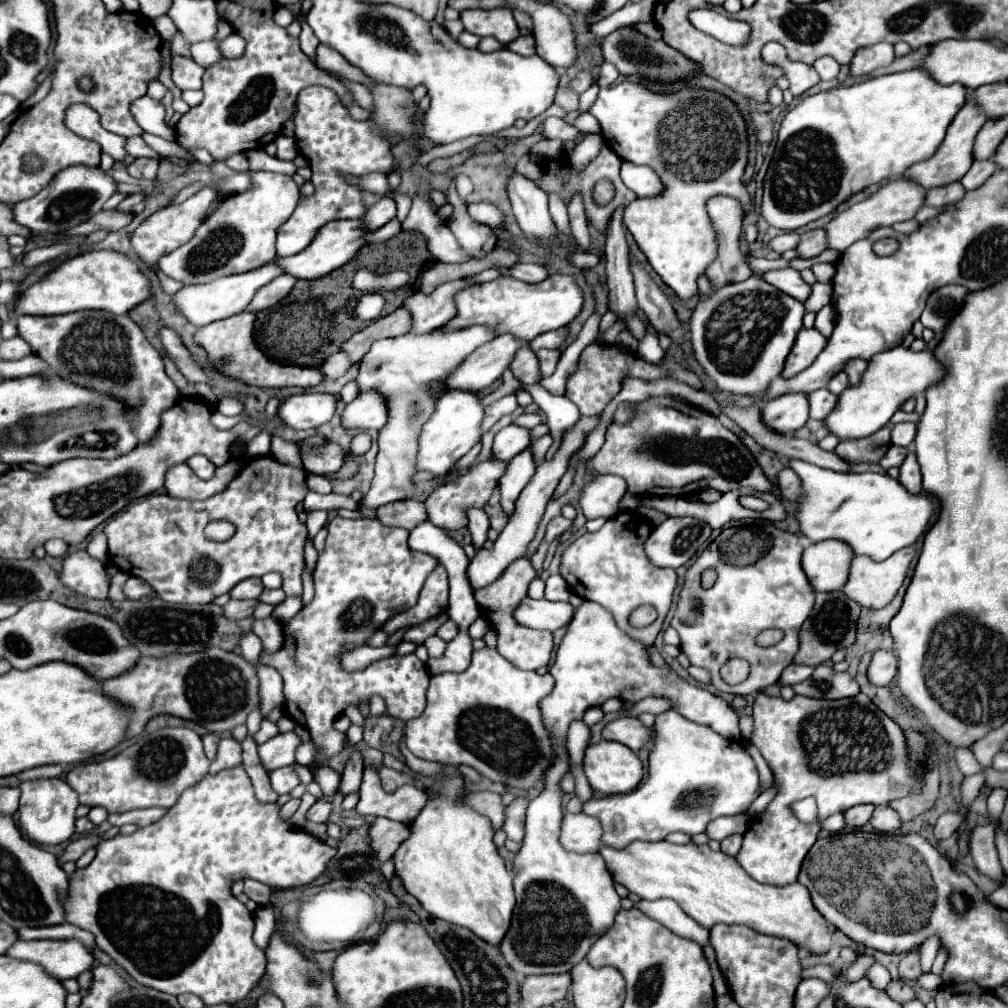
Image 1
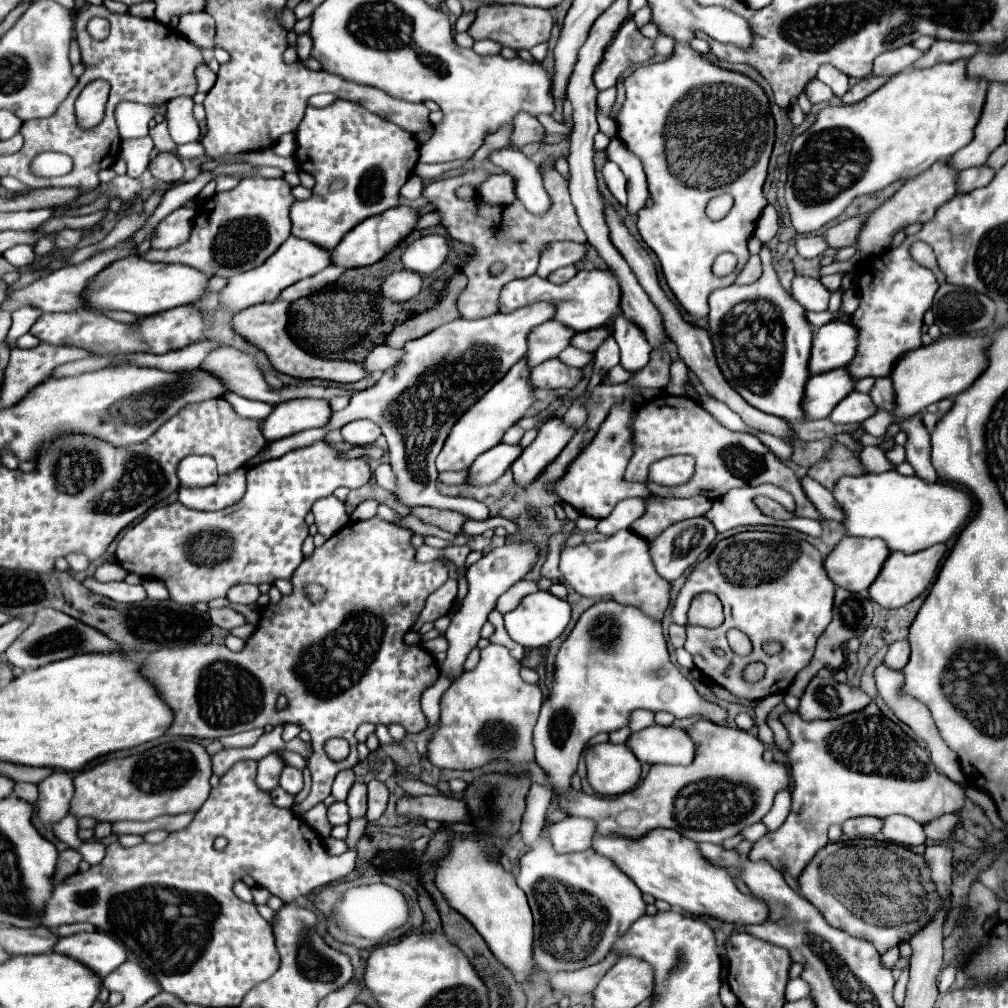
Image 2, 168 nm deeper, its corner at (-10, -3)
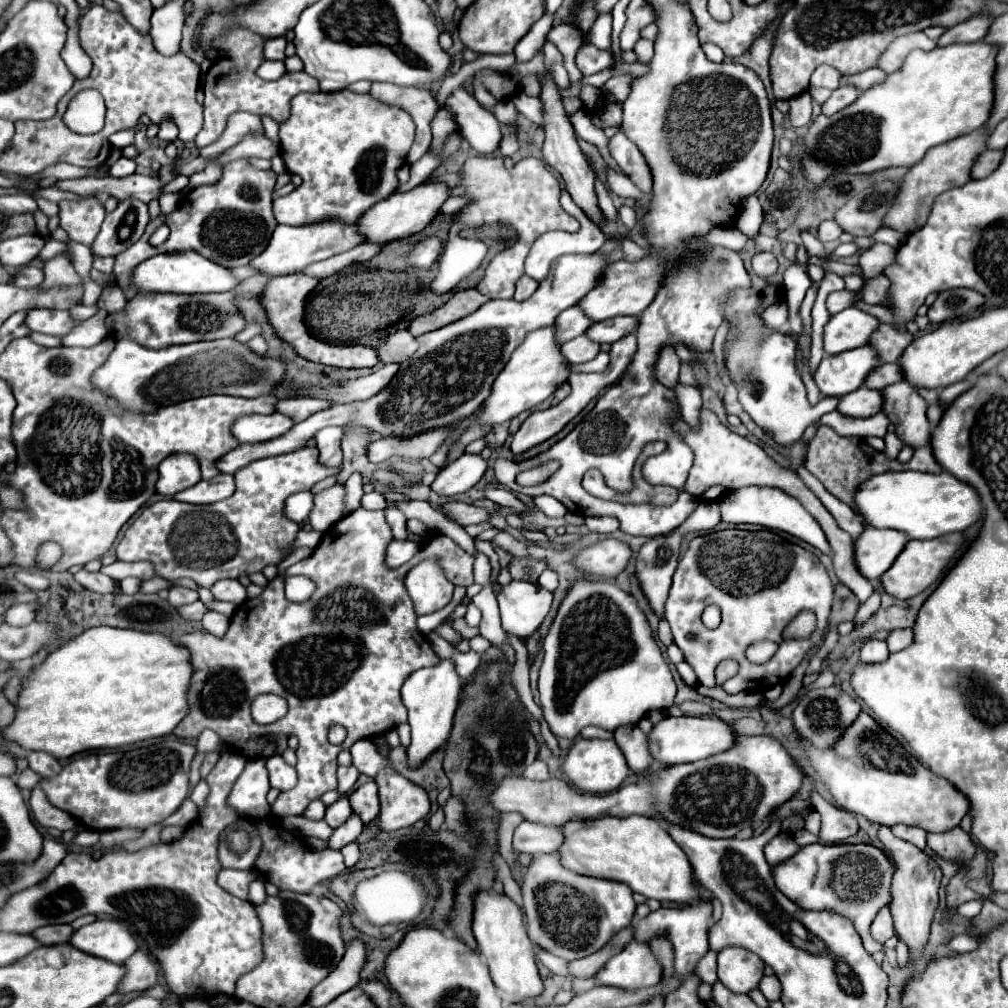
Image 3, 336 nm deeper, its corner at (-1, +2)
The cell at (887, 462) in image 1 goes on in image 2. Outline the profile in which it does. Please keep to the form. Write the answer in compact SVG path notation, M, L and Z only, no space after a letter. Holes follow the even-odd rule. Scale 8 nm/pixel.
M865 446L861 452L861 460L869 472L885 472L893 468L885 458L885 450L879 446Z

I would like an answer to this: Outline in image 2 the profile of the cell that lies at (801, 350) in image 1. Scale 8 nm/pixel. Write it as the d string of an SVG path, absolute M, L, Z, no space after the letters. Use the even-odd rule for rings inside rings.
M833 320L821 326L813 336L811 348L811 374L841 368L855 358L857 328L845 320Z

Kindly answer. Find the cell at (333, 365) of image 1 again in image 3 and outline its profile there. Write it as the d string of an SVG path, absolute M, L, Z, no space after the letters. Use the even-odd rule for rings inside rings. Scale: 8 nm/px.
M396 331L386 337L386 341L376 349L380 363L402 363L406 357L414 353L414 337L408 331Z

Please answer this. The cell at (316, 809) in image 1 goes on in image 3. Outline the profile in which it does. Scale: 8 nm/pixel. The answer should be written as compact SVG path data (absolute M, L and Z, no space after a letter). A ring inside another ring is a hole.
M340 797L336 803L332 803L332 805L326 807L324 821L334 829L334 827L342 825L342 821L348 819L350 811L352 811L352 807L350 807L350 803L348 803L348 797Z

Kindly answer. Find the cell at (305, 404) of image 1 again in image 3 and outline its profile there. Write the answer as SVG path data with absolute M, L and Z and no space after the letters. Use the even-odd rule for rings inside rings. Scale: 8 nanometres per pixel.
M274 411L270 415L246 415L234 423L232 431L240 443L260 443L284 435L294 427L294 419Z

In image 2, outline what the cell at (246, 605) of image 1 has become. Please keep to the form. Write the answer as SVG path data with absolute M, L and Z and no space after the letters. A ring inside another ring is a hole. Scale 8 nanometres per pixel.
M209 608L207 614L215 626L225 628L225 630L233 630L233 628L245 624L245 616L233 608Z

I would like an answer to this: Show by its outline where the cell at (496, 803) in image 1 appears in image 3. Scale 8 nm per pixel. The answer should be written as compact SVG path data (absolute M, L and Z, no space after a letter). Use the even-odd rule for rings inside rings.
M394 769L382 771L376 783L380 789L380 829L394 831L428 817L430 801L420 785L398 775Z

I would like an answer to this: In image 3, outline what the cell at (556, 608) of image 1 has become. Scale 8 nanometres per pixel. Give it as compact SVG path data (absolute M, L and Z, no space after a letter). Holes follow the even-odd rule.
M512 581L498 593L502 627L518 639L532 637L552 607L552 593L536 583Z

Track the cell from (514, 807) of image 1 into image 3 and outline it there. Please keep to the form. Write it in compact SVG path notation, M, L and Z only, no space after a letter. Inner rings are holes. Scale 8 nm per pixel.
M536 759L536 761L524 771L524 777L526 777L526 779L538 779L538 781L544 781L544 779L548 779L550 775L548 775L548 767L546 767L540 759Z

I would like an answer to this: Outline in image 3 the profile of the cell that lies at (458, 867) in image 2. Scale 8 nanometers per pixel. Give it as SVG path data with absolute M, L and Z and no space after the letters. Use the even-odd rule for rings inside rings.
M478 891L474 893L474 937L478 941L478 949L482 959L486 961L490 975L500 991L500 997L510 1003L518 1003L522 999L530 999L542 993L544 985L538 975L536 959L532 953L532 943L526 933L524 909L514 903L506 893L490 893Z

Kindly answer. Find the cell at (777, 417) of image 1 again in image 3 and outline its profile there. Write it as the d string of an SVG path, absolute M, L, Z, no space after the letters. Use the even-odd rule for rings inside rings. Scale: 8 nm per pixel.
M870 347L844 351L842 355L826 355L814 371L814 383L822 397L842 397L862 387L862 379L868 375L870 367L876 365L878 361Z

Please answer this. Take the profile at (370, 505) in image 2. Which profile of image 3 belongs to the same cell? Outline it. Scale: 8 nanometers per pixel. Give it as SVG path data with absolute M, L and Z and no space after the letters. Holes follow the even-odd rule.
M372 491L372 493L364 493L362 497L362 507L364 509L386 509L386 499L384 495Z

